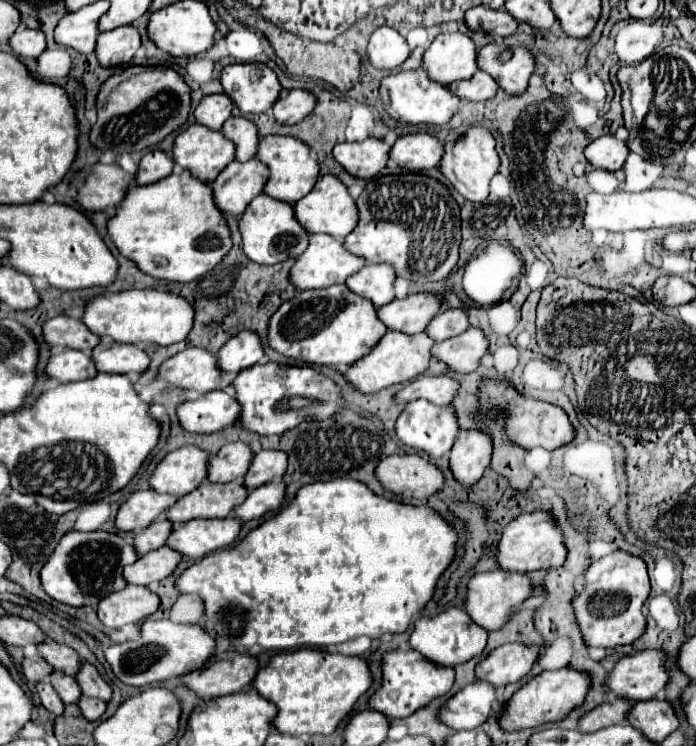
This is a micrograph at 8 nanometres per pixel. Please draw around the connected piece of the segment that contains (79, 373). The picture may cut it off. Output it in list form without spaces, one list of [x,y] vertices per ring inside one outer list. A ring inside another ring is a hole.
[[[64,350],[62,354],[54,354],[46,366],[46,372],[60,382],[80,382],[98,374],[92,356],[80,350]]]

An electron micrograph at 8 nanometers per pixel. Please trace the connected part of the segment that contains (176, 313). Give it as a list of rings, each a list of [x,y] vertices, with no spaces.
[[[126,290],[126,292],[108,292],[96,296],[86,304],[84,324],[98,336],[110,336],[116,342],[138,344],[152,340],[160,346],[170,346],[174,342],[182,342],[190,328],[194,326],[194,308],[182,300],[182,296],[174,296],[172,292],[162,290]]]

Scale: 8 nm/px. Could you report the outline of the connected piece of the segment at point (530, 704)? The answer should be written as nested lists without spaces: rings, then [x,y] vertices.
[[[570,666],[558,670],[544,670],[512,696],[512,700],[506,704],[500,716],[500,726],[504,730],[522,730],[522,728],[536,728],[548,722],[560,722],[562,718],[568,716],[570,710],[578,708],[578,704],[586,700],[588,692],[590,692],[588,672],[574,672],[574,668]]]

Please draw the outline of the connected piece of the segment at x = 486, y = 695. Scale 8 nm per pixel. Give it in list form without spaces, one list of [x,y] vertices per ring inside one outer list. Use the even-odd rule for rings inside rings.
[[[486,682],[464,686],[440,708],[440,720],[454,730],[472,730],[488,720],[496,706],[496,688]]]

